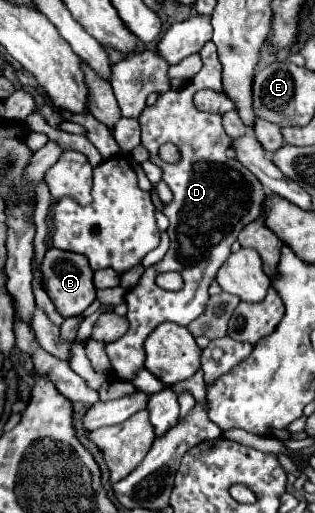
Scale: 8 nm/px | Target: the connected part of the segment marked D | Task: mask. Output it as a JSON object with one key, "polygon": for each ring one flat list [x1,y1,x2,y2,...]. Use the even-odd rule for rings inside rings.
{"polygon":[[213,42,203,46,201,58,203,68,195,78,191,78,179,92,171,90,161,94,157,102,153,106,145,106,139,116,141,144,149,150,149,160,163,170,163,180,173,192,173,202,165,204,163,210,169,218,167,234,171,238,171,246,165,258,149,266,137,286,125,294,125,302,129,306,129,330,119,340,105,346,111,358,113,374,123,382,131,380,133,374,143,368,143,342,157,324,175,322,187,326,205,310,209,284,215,280,217,270,231,254,231,244,237,240,239,232,261,216,261,204,265,200,265,190,259,180,243,164,229,160,225,154,231,138,223,130,223,114,201,112,193,104,195,92,203,88,225,94,225,88,221,88,221,62],[165,142,173,142,181,150,181,160,177,164,165,164,157,156,159,146],[167,270,177,270,183,276,185,286,179,292,167,292,155,284,157,274]]}

